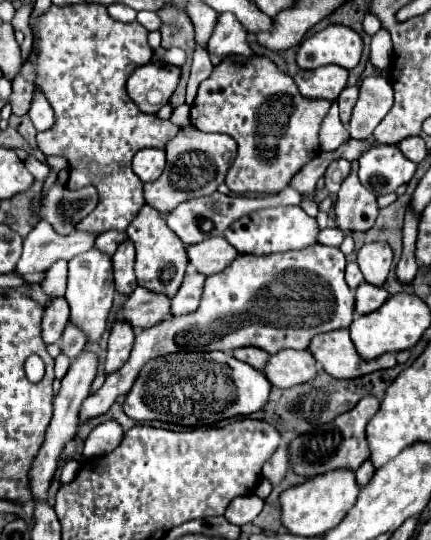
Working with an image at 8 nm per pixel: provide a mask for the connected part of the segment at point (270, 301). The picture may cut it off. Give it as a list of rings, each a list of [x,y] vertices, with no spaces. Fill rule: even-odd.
[[[313,244],[305,250],[293,250],[293,252],[281,252],[281,254],[269,254],[269,256],[255,256],[255,254],[239,254],[223,272],[217,272],[213,276],[206,277],[201,298],[201,306],[187,314],[187,316],[171,316],[163,322],[159,322],[153,328],[145,328],[135,338],[135,346],[131,350],[129,362],[121,366],[121,370],[107,374],[105,384],[101,390],[89,394],[89,398],[81,406],[81,422],[105,414],[109,406],[117,400],[119,394],[127,394],[127,390],[133,386],[135,378],[139,376],[141,368],[155,358],[177,354],[177,352],[201,352],[201,350],[223,350],[231,352],[241,346],[257,346],[267,350],[269,354],[275,354],[283,348],[293,350],[305,350],[309,348],[309,342],[313,336],[321,332],[331,332],[337,328],[349,328],[353,322],[353,306],[355,296],[351,288],[347,286],[345,278],[345,256],[339,248]],[[219,324],[231,326],[229,332],[219,332]]]

